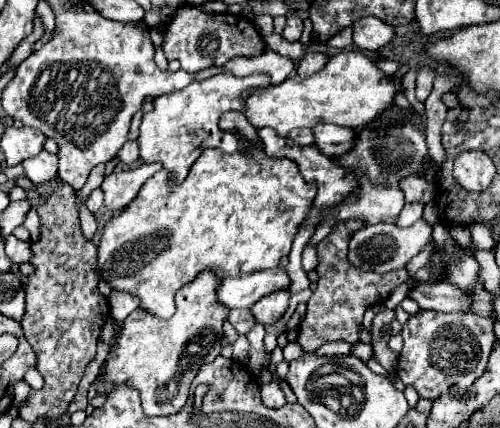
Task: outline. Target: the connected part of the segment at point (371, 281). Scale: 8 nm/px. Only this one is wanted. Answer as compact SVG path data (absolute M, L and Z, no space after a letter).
M340 223L340 227L332 227L330 235L316 245L318 253L316 273L320 275L320 281L308 301L306 317L300 323L300 345L308 353L330 341L348 341L348 343L358 341L358 325L362 323L364 311L376 303L384 303L398 285L408 281L406 269L372 273L372 271L360 271L358 267L350 267L346 259L348 239L358 229L360 227L356 227L356 223Z

